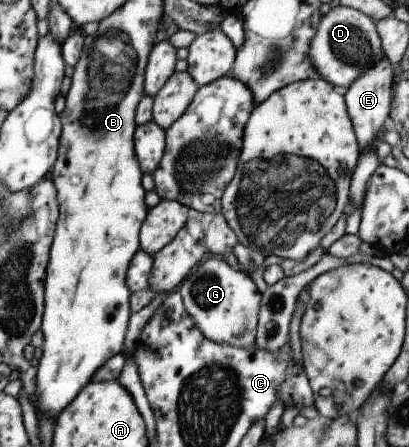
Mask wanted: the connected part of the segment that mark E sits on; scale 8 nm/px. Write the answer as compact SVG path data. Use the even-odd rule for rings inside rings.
M382 56L371 68L363 71L344 91L345 102L359 143L359 149L372 146L383 132L384 119L391 110L393 75L390 60Z

